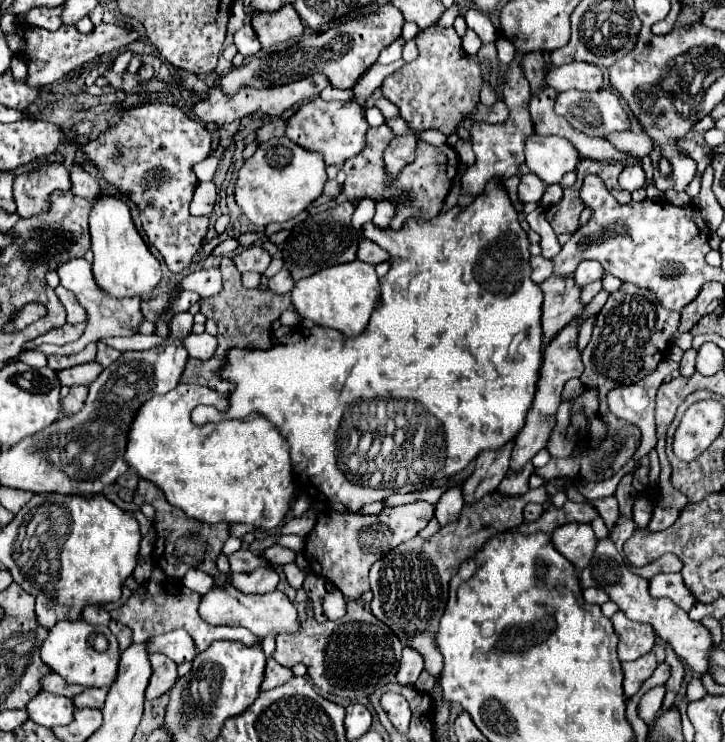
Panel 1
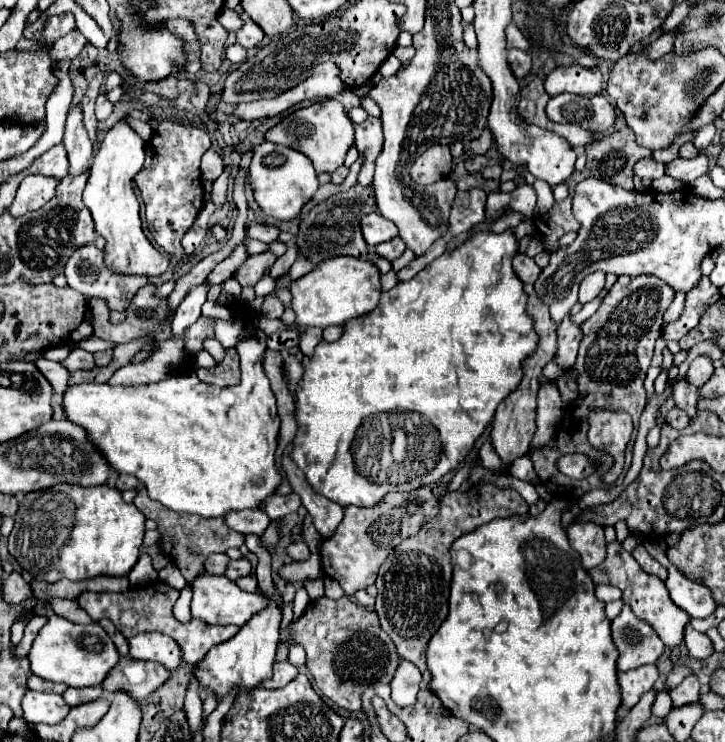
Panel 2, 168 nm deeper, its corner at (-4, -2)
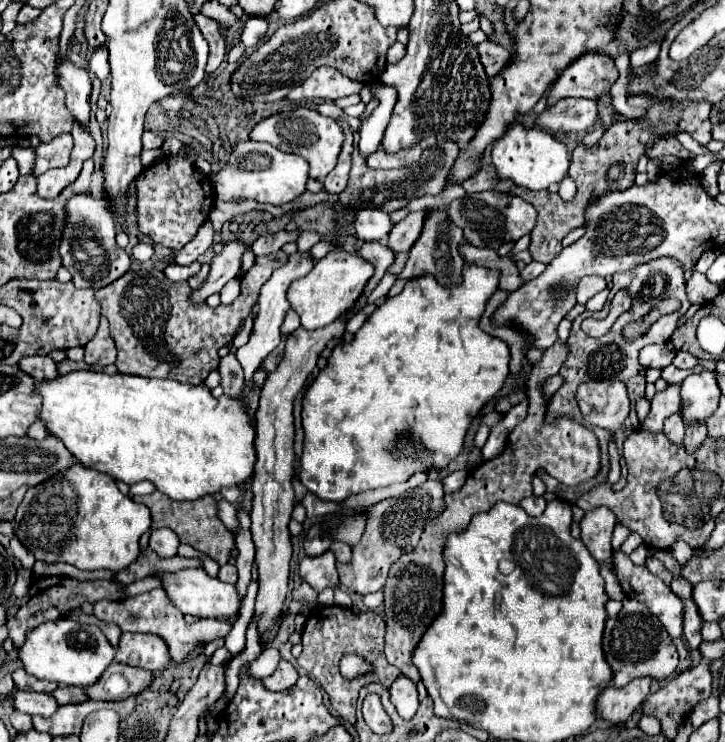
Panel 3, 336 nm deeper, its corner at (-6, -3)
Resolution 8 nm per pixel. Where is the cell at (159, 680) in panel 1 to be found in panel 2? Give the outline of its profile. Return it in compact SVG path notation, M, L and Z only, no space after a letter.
M123 657L113 671L105 679L105 689L109 691L127 691L137 701L143 701L151 691L167 683L169 671L155 661L139 661L131 657Z

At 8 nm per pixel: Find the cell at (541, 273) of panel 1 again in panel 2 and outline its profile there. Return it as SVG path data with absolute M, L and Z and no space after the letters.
M525 253L515 255L515 259L513 259L513 269L515 269L517 277L519 277L523 283L535 283L535 279L537 279L539 273L541 273L541 267L537 267L537 263L535 263L531 257L527 257Z

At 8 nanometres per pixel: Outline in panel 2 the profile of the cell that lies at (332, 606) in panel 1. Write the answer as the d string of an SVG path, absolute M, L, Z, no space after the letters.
M325 577L325 595L327 595L329 599L341 599L345 593L343 593L341 585L339 585L335 579Z

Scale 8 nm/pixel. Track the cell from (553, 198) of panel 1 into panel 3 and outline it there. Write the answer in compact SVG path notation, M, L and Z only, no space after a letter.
M565 176L565 180L559 184L559 196L569 202L569 200L573 200L575 192L577 192L577 188L575 188L573 178L571 178L571 176Z

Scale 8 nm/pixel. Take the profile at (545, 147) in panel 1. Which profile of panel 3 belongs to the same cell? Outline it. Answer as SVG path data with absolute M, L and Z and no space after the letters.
M513 124L507 134L493 144L491 162L497 170L499 180L511 180L515 186L523 186L529 190L545 190L553 182L561 182L569 170L567 146L553 138L545 130L523 128L521 124Z

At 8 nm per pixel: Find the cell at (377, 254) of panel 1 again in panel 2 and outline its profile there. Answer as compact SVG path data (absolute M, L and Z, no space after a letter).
M395 237L393 241L387 241L387 243L379 243L375 247L375 253L387 261L393 261L397 259L401 253L405 251L405 243L401 241L401 237Z

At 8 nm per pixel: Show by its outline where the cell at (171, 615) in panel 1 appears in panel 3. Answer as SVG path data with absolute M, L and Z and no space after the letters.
M155 588L151 592L127 598L123 602L107 602L101 600L93 606L95 616L103 622L115 622L121 632L149 632L149 634L157 634L159 638L163 638L163 642L169 648L169 654L173 660L183 660L197 642L211 642L215 638L227 636L231 630L231 624L227 620L197 620L193 624L185 622L183 614L169 602L167 594L163 592L163 588Z

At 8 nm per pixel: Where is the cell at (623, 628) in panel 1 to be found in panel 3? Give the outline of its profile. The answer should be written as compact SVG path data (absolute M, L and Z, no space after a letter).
M625 598L617 618L609 618L603 632L603 652L613 670L611 686L623 688L635 678L649 676L651 680L667 680L679 664L679 654L673 640L667 636L663 624L639 600Z

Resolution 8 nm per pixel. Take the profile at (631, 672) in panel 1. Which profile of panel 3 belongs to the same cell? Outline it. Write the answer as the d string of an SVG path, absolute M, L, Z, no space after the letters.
M637 678L629 682L625 688L613 688L613 686L603 688L595 702L597 716L611 724L627 722L633 710L647 698L649 686L651 686L649 678Z

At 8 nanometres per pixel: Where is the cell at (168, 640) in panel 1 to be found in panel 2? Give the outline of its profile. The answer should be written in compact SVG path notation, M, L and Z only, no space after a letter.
M141 633L131 637L129 651L133 659L157 661L165 665L169 671L175 671L175 667L179 667L183 661L183 653L179 651L179 645L175 643L175 639L163 633Z

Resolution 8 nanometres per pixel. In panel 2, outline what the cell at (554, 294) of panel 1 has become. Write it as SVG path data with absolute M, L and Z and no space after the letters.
M525 284L524 291L529 295L529 305L527 305L527 311L529 315L535 319L535 331L539 331L539 347L537 351L523 363L523 369L525 369L525 377L519 385L519 389L509 395L499 407L497 407L497 413L495 413L495 419L491 423L491 445L495 449L495 453L507 461L507 463L513 463L517 457L523 457L527 455L529 451L529 443L537 431L537 425L535 425L535 411L537 411L537 393L541 389L541 379L543 379L543 367L555 359L555 351L557 351L557 325L555 321L551 319L549 311L547 311L547 305L543 303L543 299L539 299L539 295L535 295L535 289L533 284Z

